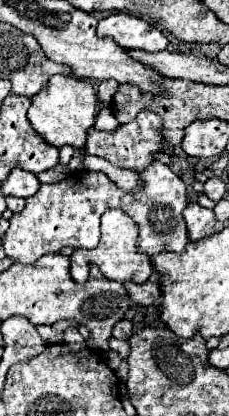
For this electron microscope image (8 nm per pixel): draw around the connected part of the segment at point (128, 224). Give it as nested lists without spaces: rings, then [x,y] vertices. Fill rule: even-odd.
[[[110,209],[102,215],[102,237],[100,237],[100,245],[92,251],[88,249],[74,249],[74,253],[70,255],[70,275],[76,283],[86,283],[88,279],[88,269],[90,263],[96,263],[100,267],[100,271],[108,277],[108,279],[116,279],[116,281],[136,281],[136,283],[144,283],[152,277],[154,269],[150,263],[148,255],[142,255],[136,251],[136,241],[138,241],[138,225],[120,209]]]

